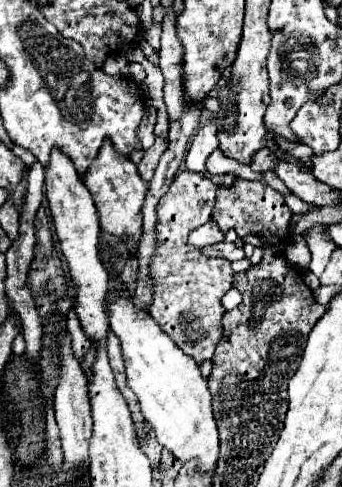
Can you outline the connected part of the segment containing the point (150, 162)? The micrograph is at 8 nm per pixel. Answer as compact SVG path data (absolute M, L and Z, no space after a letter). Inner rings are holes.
M157 137L155 143L153 143L153 147L151 147L151 149L145 149L145 155L143 155L143 159L139 161L139 165L137 165L139 175L141 175L143 179L151 179L151 177L153 177L153 171L155 171L157 163L159 163L159 157L161 157L163 151L165 151L165 147L167 147L167 141L163 141L163 139Z

